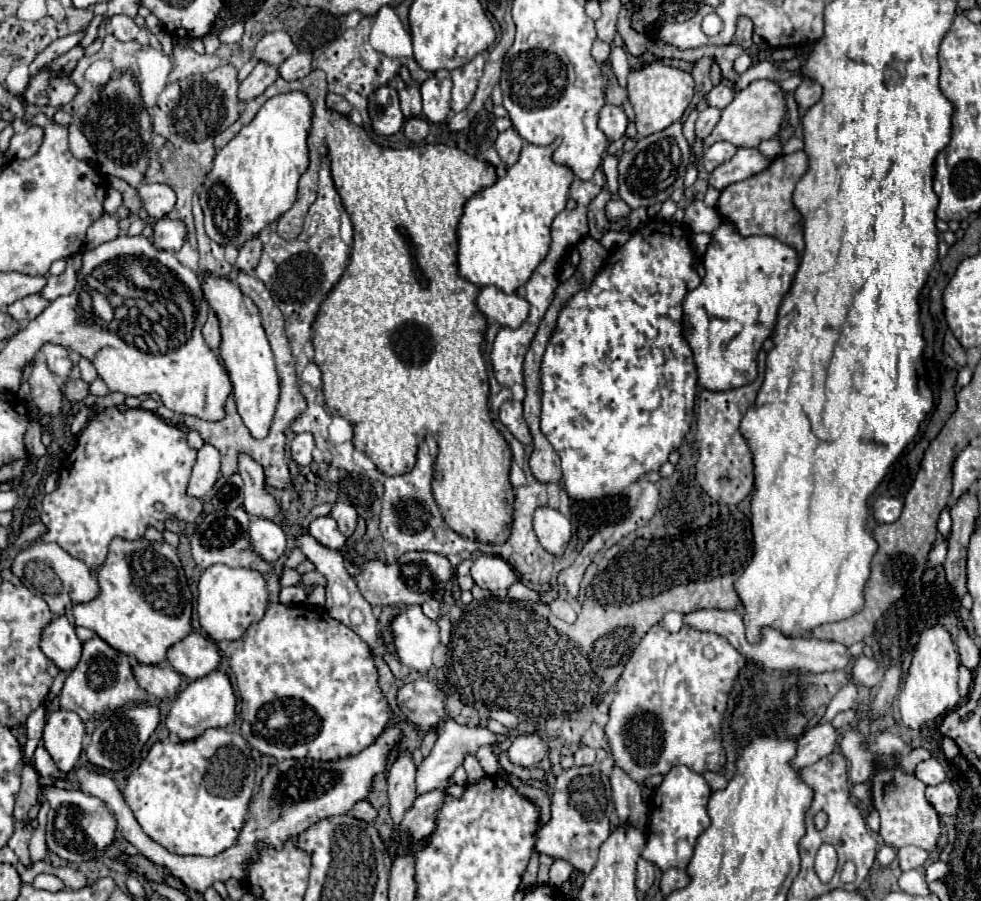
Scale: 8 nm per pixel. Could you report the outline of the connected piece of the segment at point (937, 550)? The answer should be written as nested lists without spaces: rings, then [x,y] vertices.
[[[944,538],[940,544],[936,544],[934,549],[929,553],[927,567],[933,568],[943,564],[948,552],[948,540]]]

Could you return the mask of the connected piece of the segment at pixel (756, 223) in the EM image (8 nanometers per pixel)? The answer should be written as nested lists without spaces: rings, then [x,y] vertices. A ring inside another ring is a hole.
[[[794,152],[794,154],[782,154],[776,156],[774,162],[760,174],[730,184],[726,190],[722,190],[716,210],[722,218],[730,220],[742,236],[752,236],[752,234],[766,234],[774,236],[786,244],[790,244],[798,254],[804,250],[804,236],[802,236],[802,214],[792,202],[792,192],[796,182],[804,176],[808,168],[808,156],[804,152]]]

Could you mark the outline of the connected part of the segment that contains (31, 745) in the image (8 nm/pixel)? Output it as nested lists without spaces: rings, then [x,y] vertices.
[[[42,702],[42,706],[38,706],[26,720],[26,744],[24,746],[24,754],[32,756],[34,750],[38,748],[40,740],[42,740],[42,728],[46,722],[46,712],[48,712],[48,702]]]

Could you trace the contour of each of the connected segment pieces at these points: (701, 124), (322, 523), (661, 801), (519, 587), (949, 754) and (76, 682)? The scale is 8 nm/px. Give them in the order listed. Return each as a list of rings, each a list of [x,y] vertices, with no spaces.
[[[706,106],[706,108],[700,112],[698,120],[696,120],[696,134],[698,134],[700,138],[706,138],[706,136],[712,132],[712,128],[716,126],[718,120],[720,120],[720,110],[714,108],[714,106]]]
[[[322,516],[322,518],[316,518],[310,528],[308,528],[310,536],[316,538],[316,542],[320,542],[322,546],[330,548],[330,550],[336,550],[336,552],[346,552],[346,542],[348,538],[344,534],[340,534],[336,522],[330,518],[330,516]]]
[[[674,766],[656,788],[650,806],[650,824],[646,830],[646,848],[642,856],[654,862],[660,870],[686,868],[692,860],[696,838],[710,826],[706,804],[710,798],[710,788],[706,780],[686,766]]]
[[[516,582],[510,590],[508,590],[508,596],[510,598],[514,598],[514,600],[532,600],[532,602],[540,602],[540,592],[536,592],[536,590],[532,590],[532,588],[528,588],[526,584],[522,584],[522,582]]]
[[[944,736],[942,739],[941,749],[948,762],[953,760],[953,758],[955,758],[960,753],[956,743],[946,736]]]
[[[94,636],[92,640],[86,640],[82,644],[82,658],[76,664],[76,668],[68,674],[58,698],[62,710],[72,710],[84,722],[94,722],[102,718],[106,712],[116,710],[124,704],[144,702],[146,692],[138,686],[138,682],[134,682],[130,658],[124,652],[118,652],[112,646],[108,646],[102,638]]]

